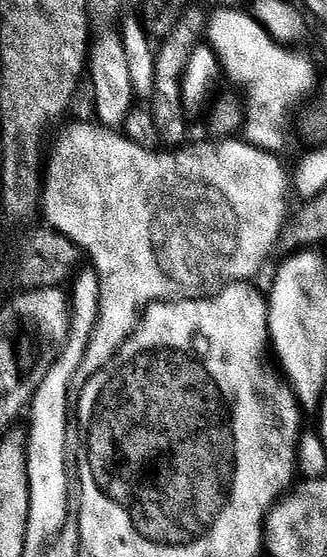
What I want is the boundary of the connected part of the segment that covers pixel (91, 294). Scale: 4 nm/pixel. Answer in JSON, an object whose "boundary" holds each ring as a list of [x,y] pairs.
{"boundary":[[[83,267],[76,275],[70,288],[71,318],[70,332],[62,352],[49,368],[43,382],[28,405],[27,470],[31,492],[31,513],[28,514],[30,536],[46,536],[50,532],[50,496],[62,496],[68,492],[68,475],[65,470],[65,439],[72,433],[72,389],[71,380],[80,368],[91,340],[92,330],[99,316],[100,284],[93,267]]]}

